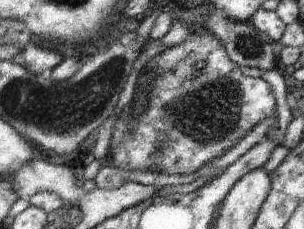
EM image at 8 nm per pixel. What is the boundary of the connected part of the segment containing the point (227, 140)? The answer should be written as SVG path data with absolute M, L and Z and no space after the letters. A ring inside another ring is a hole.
M193 31L188 35L185 41L180 44L176 44L172 47L167 47L161 54L151 58L145 66L140 70L140 74L149 70L160 70L161 73L156 74L155 78L152 78L148 84L150 84L150 92L148 92L148 100L146 100L146 108L142 108L142 112L132 112L132 101L125 106L122 110L120 116L117 118L112 130L112 138L109 147L108 162L116 168L122 168L125 171L134 171L134 170L146 170L147 172L152 170L154 172L160 172L171 176L172 174L192 174L196 172L200 166L224 156L225 152L228 152L230 148L234 148L248 132L250 132L256 124L260 124L262 120L270 120L270 116L277 118L278 114L276 112L276 100L274 99L274 94L272 93L271 86L266 82L265 78L262 77L250 77L244 75L237 64L234 64L221 40L218 40L213 35L207 34L206 32ZM198 62L204 62L205 66L201 70L196 70L195 65Z

